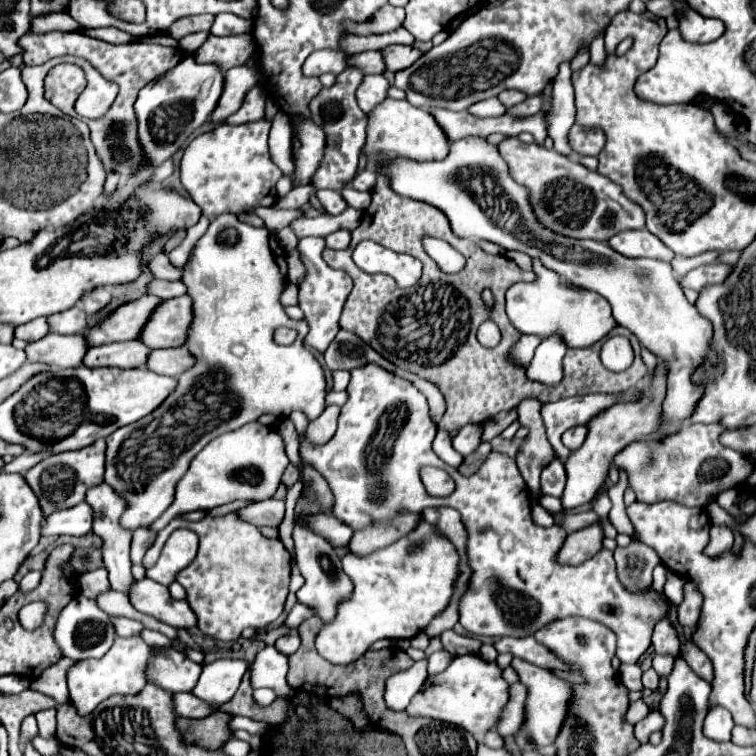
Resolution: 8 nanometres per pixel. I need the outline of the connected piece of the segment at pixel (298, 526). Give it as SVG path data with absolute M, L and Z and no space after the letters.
M302 493L298 503L296 503L296 523L294 523L294 545L296 545L296 563L298 563L298 569L300 573L304 575L306 583L304 587L296 593L298 601L300 603L306 603L306 605L312 605L312 609L316 609L316 613L322 617L324 625L328 621L332 621L332 617L336 615L336 605L338 601L350 597L350 591L352 591L352 583L350 579L346 577L346 573L342 571L342 565L340 565L340 557L336 555L334 547L320 535L316 535L308 525L306 525L306 517L312 517L312 515L320 515L324 513L322 509L322 503L312 499L310 493Z

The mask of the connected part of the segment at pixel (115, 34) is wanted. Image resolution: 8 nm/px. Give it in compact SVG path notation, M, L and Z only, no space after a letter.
M114 27L86 29L86 31L82 31L82 33L88 33L88 35L96 37L96 39L104 39L104 41L108 41L108 43L128 43L128 41L132 41L132 39L134 39L132 35L128 35L128 33L120 31L120 29L114 29Z

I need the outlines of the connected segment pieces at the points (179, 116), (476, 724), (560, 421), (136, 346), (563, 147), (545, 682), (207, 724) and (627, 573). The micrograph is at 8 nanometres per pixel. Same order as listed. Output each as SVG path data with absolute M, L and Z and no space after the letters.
M186 57L160 79L140 89L134 111L138 119L140 147L150 151L150 159L148 153L144 153L148 161L146 167L150 171L170 159L178 149L182 149L190 135L194 135L208 121L222 95L222 87L224 73L216 65L187 62Z
M462 655L454 657L444 673L430 675L424 687L412 697L406 711L410 715L424 715L458 725L472 735L486 735L488 731L496 729L508 699L510 685L504 681L502 669L496 661L484 661L478 655Z
M582 395L544 403L540 407L540 415L546 427L546 437L554 451L562 457L568 457L570 451L560 441L562 433L570 427L584 425L592 419L592 415L600 413L600 409L606 409L608 405L612 405L612 395Z
M126 341L126 343L108 343L100 347L90 347L84 365L86 367L122 367L122 369L136 369L146 367L150 347L142 341Z
M562 65L560 73L554 79L552 87L552 111L548 113L548 135L554 141L554 149L564 155L572 155L572 147L568 143L570 127L574 125L574 87L570 81L570 65Z
M514 657L512 667L518 671L520 681L528 687L526 723L524 723L526 737L532 743L536 743L538 747L552 745L556 741L556 737L558 737L564 721L566 721L566 715L568 715L568 709L570 709L570 703L572 703L572 695L574 695L572 683L568 683L566 679L556 677L552 671L542 669L542 667L536 667L536 665L520 659L520 657Z
M216 711L212 717L204 719L178 719L178 729L188 743L206 749L220 749L232 737L232 729L228 727L230 719L230 713Z
M630 543L628 547L616 547L614 559L618 565L618 579L630 593L646 593L652 585L652 571L660 563L660 557L654 549L644 543Z

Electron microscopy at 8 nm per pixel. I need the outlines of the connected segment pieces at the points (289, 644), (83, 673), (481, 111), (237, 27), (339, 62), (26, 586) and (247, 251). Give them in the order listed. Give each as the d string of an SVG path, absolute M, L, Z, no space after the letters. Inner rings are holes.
M292 633L292 635L284 635L276 641L276 649L280 649L282 653L288 653L292 655L300 645L300 635L298 633Z
M118 637L112 649L102 659L86 659L76 663L68 671L70 701L76 705L80 715L92 713L110 695L136 695L146 685L146 661L150 647L140 637Z
M490 97L490 99L484 99L476 105L472 105L468 111L476 117L498 117L498 115L506 113L506 107L496 97Z
M220 13L216 15L216 21L212 25L212 35L240 35L240 33L252 33L252 19L238 17L234 13Z
M314 51L302 65L302 71L306 77L310 75L322 75L322 73L342 73L346 69L346 53L342 51Z
M30 571L30 573L28 573L28 575L24 575L24 579L20 581L18 591L28 593L28 591L36 589L36 587L38 587L38 583L40 583L40 577L42 577L42 573L40 573L40 571Z
M224 213L224 215L218 215L210 221L210 227L208 231L200 237L200 241L196 243L188 263L184 265L184 277L182 281L188 285L188 295L192 297L194 301L194 323L192 323L192 329L188 333L188 343L186 347L192 349L192 353L196 353L196 365L192 369L188 369L184 375L178 377L178 385L176 385L176 391L164 401L164 405L160 405L160 409L156 409L154 413L150 413L148 417L142 417L140 421L132 423L132 425L126 425L126 427L120 427L116 433L112 433L106 443L108 443L108 449L106 449L106 473L104 473L104 481L108 485L112 485L126 501L128 501L128 511L124 513L122 517L122 525L126 529L138 529L140 525L152 525L172 503L174 499L174 485L182 479L182 475L188 471L190 467L190 461L218 435L226 433L226 431L234 431L246 423L252 423L252 421L258 421L260 415L274 415L274 417L288 417L292 411L302 411L306 413L306 417L310 421L314 421L322 411L324 411L324 399L326 399L326 377L324 377L324 371L322 371L322 365L318 363L318 359L304 347L304 337L308 333L308 325L306 321L294 321L286 315L284 311L284 305L280 303L280 295L286 287L286 277L288 277L288 263L286 261L280 261L280 257L284 255L280 243L278 243L278 237L268 231L266 227L252 227L252 225L246 225L246 223L240 223L236 219L236 215L232 213ZM276 327L290 327L290 329L296 329L298 331L298 339L288 345L288 347L282 347L282 345L276 345L272 335L274 335L274 329Z

